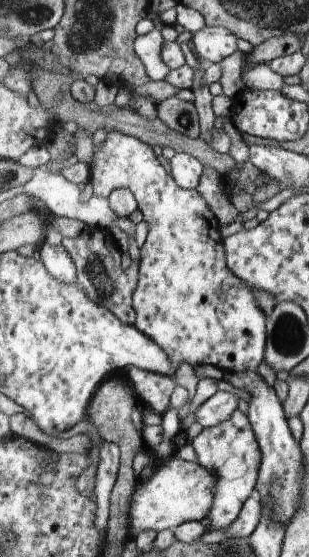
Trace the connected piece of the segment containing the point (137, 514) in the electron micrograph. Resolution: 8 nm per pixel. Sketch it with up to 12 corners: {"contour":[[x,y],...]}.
{"contour":[[175,455],[130,506],[136,537],[202,520],[216,482],[199,461]]}

